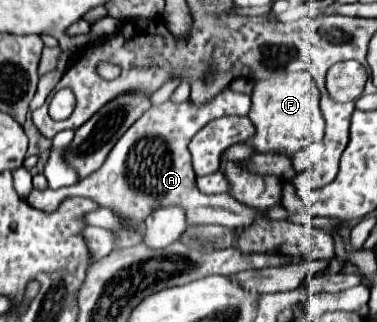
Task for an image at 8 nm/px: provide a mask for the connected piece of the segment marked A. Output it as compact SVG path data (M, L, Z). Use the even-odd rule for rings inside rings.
M230 88L222 90L208 104L196 106L192 102L164 102L160 106L148 108L130 128L128 132L114 144L106 162L90 176L80 180L74 186L66 186L60 190L32 190L28 196L30 206L54 212L58 206L72 196L82 196L94 200L100 208L110 208L124 222L122 228L114 232L114 248L130 248L142 242L142 224L144 220L160 206L180 206L186 214L188 224L220 224L228 228L240 228L254 222L258 216L256 210L246 208L236 202L230 194L226 196L208 196L196 188L196 176L190 162L188 142L194 134L206 126L214 118L222 116L246 116L250 110L250 96L232 92Z

